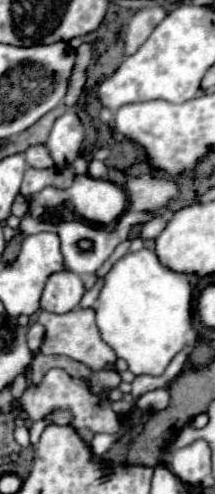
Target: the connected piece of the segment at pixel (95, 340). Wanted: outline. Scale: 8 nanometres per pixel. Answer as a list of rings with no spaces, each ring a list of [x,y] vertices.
[[[74,308],[72,312],[66,312],[66,314],[40,312],[38,322],[44,324],[44,328],[46,328],[46,336],[44,336],[40,352],[66,354],[74,360],[86,362],[86,366],[92,370],[102,370],[108,364],[114,364],[116,352],[112,352],[112,348],[108,344],[104,344],[98,328],[96,328],[96,310],[94,308]]]

